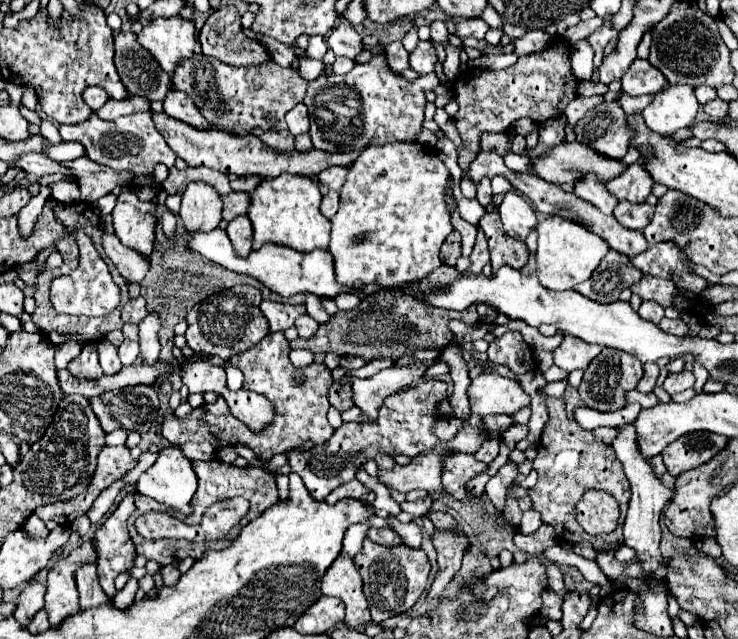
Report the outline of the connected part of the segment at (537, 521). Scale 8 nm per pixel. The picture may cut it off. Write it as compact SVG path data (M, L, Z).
M531 508L523 512L519 528L521 533L528 535L535 532L542 525L541 515L539 512Z

